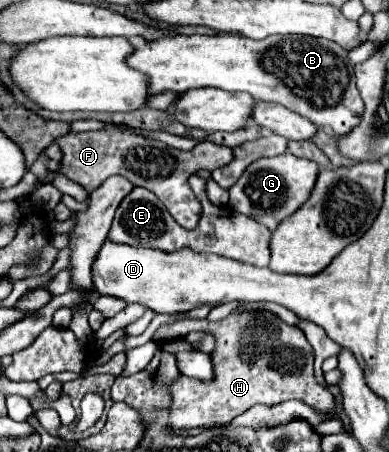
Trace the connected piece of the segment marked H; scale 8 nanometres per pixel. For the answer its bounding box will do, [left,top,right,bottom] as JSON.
[154,309,334,429]

